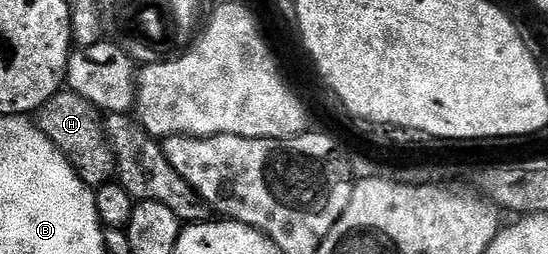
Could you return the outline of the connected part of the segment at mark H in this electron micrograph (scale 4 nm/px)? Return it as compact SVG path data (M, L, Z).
M72 92L54 94L39 107L37 125L41 132L45 132L45 136L49 136L49 140L53 140L55 147L65 156L65 160L69 160L86 186L98 188L116 177L115 157L107 142L105 122L95 104Z

